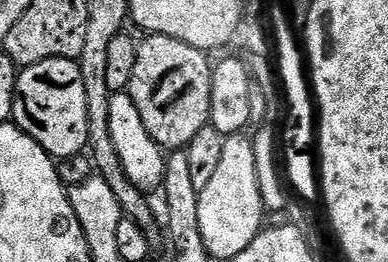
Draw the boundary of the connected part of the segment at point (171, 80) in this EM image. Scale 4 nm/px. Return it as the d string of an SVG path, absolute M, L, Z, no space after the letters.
M149 35L144 39L148 40L139 41L138 63L134 66L134 78L130 78L130 86L126 91L134 106L138 106L138 114L142 114L142 123L146 126L150 138L154 138L160 149L187 149L188 144L194 142L198 130L209 124L213 65L205 53L199 52L194 46L186 46L186 42L178 42L169 36Z

